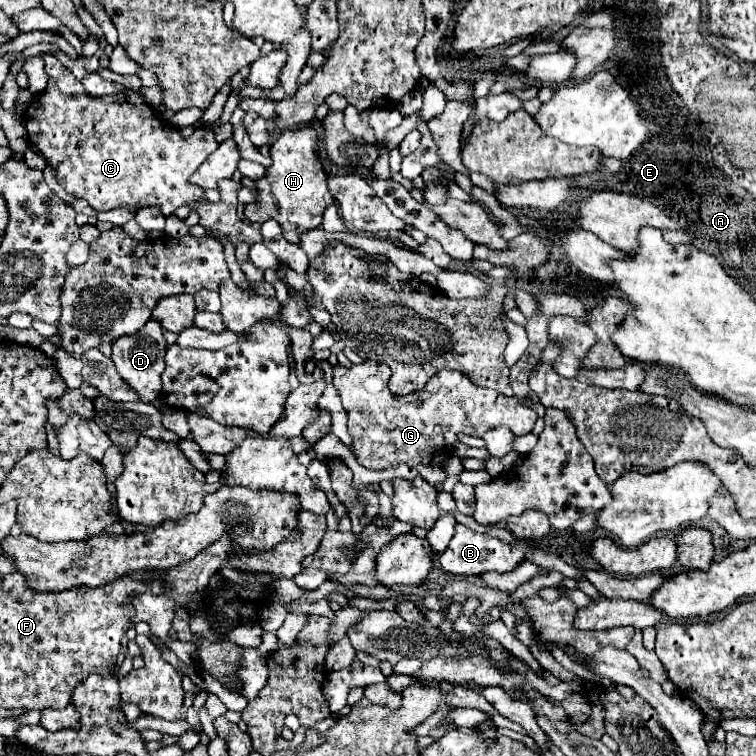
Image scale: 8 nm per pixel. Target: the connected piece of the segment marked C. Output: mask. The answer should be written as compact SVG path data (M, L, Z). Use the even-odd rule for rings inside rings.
M47 55L43 61L49 75L49 85L37 99L33 99L31 109L27 109L25 127L31 145L35 145L47 163L55 169L57 179L67 189L67 193L89 201L95 211L109 211L121 205L157 205L165 215L175 213L175 209L183 203L197 203L203 197L203 189L189 183L189 177L219 145L209 129L197 127L193 135L183 137L171 123L161 121L141 95L137 97L133 93L119 93L91 97L81 81L53 55Z

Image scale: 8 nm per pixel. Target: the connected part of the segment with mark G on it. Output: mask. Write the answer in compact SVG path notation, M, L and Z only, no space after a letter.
M365 361L351 369L341 365L335 367L335 387L341 395L343 409L347 411L347 427L353 439L351 449L357 463L365 469L383 470L407 465L417 469L423 479L439 489L447 479L447 475L441 475L441 463L453 455L457 433L481 437L497 425L507 425L515 435L525 435L537 421L537 413L519 403L517 397L479 387L459 371L443 369L435 373L421 391L403 397L389 391L389 377L389 367L377 361Z

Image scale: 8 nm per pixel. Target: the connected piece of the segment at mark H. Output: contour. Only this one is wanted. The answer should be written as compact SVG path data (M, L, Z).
M309 125L297 131L285 131L271 143L273 165L267 169L265 177L255 181L259 197L257 207L247 207L245 215L249 221L265 221L269 217L277 219L283 227L283 235L291 243L299 243L299 235L321 225L323 211L333 203L333 195L327 187L327 173L319 159L321 137Z

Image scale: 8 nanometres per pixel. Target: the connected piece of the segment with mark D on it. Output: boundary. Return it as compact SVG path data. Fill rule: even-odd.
M149 319L135 335L129 337L119 337L113 341L113 363L121 375L121 379L133 387L143 403L149 403L161 395L161 373L165 369L165 351L167 351L167 341L163 339L163 327L157 319Z

